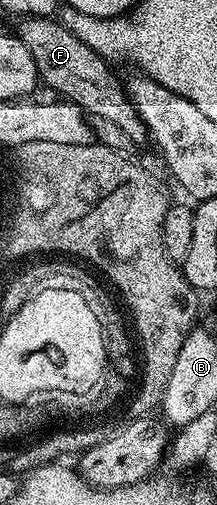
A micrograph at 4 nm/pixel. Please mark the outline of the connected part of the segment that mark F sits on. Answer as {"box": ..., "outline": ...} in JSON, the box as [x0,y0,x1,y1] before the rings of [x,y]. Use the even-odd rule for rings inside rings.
{"box":[18,16,150,145],"outline":[[[55,16],[50,17],[26,17],[19,22],[18,36],[21,43],[34,55],[34,67],[39,80],[47,88],[54,90],[57,95],[66,101],[72,101],[85,114],[93,118],[101,117],[108,125],[120,129],[124,137],[129,137],[136,145],[148,145],[150,138],[146,123],[138,115],[138,111],[132,106],[132,101],[122,83],[112,74],[113,66],[98,56],[74,31],[64,26],[63,20]]]}

